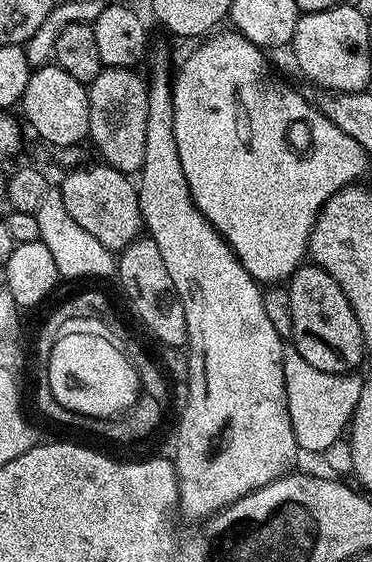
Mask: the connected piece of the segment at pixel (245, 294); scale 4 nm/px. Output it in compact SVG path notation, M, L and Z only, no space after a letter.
M148 120L147 123L147 150L143 160L143 168L137 174L137 192L139 194L139 210L143 216L143 229L146 236L153 243L157 243L157 251L161 251L161 259L165 262L165 268L169 270L169 279L173 279L173 287L177 287L177 295L181 299L181 307L185 307L185 323L187 324L187 402L183 405L183 418L179 421L179 430L175 433L175 457L173 464L175 474L179 477L179 503L177 506L180 514L194 519L206 519L212 517L226 505L233 504L237 499L273 483L278 477L286 477L296 468L295 456L301 453L297 439L293 435L293 423L289 419L289 407L285 395L285 375L283 374L283 350L284 338L273 331L273 323L265 315L263 295L260 286L245 271L243 264L239 262L234 251L227 246L223 236L212 227L205 215L193 203L189 187L185 183L185 171L181 171L181 159L169 140L169 125L166 120Z

